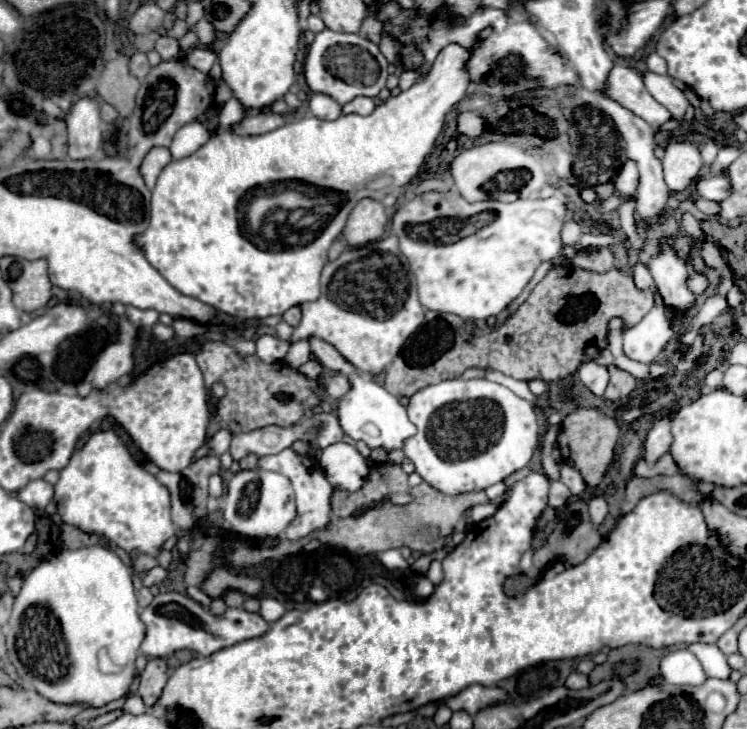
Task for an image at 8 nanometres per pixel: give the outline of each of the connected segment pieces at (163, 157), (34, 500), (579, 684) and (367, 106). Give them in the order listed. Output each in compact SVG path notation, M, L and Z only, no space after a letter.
M151 148L141 164L141 176L149 188L155 186L161 170L171 162L171 152L167 148Z
M33 480L17 492L17 498L29 504L33 510L45 510L45 506L53 500L53 486L45 480Z
M573 672L573 674L569 674L569 678L565 680L565 686L567 686L567 688L585 688L585 686L589 686L589 678L587 678L585 674Z
M355 98L355 100L351 100L351 102L347 102L343 106L343 114L355 112L355 114L367 116L367 114L373 112L373 108L375 108L375 100L373 98Z

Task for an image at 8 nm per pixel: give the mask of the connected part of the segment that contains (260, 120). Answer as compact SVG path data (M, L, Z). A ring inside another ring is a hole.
M261 110L261 112L251 112L241 122L233 124L231 132L237 132L239 136L257 136L257 134L271 132L283 124L285 124L285 116Z

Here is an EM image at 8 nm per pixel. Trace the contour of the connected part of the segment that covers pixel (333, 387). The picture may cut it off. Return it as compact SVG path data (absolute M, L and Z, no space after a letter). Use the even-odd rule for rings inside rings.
M341 374L331 376L327 386L325 386L325 390L327 390L327 394L333 400L339 400L341 396L345 396L345 392L349 392L349 380L347 380L347 376L341 376Z

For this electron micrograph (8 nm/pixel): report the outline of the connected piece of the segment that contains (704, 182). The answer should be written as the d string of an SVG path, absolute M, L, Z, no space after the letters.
M715 176L715 178L701 178L697 180L697 194L705 200L725 200L729 196L729 180L725 176Z

